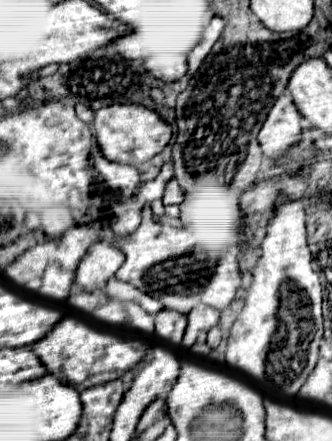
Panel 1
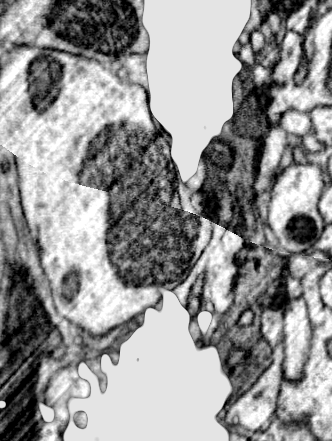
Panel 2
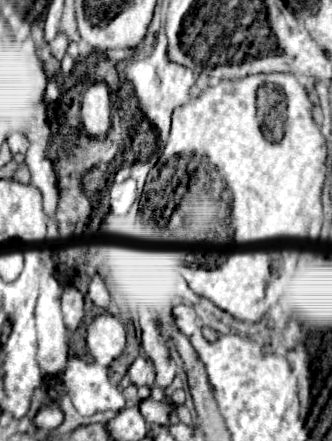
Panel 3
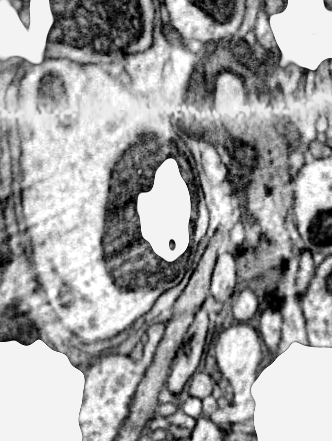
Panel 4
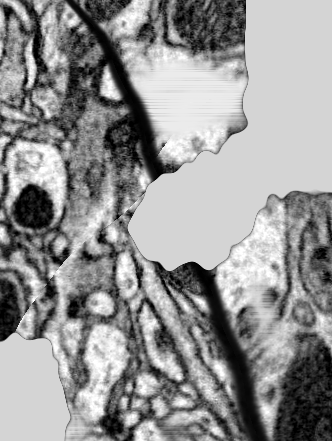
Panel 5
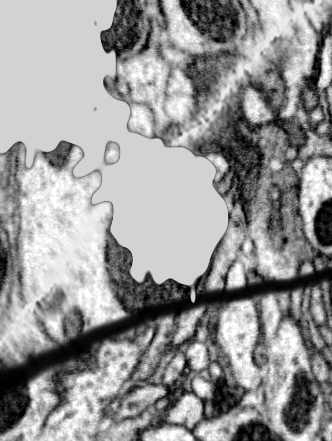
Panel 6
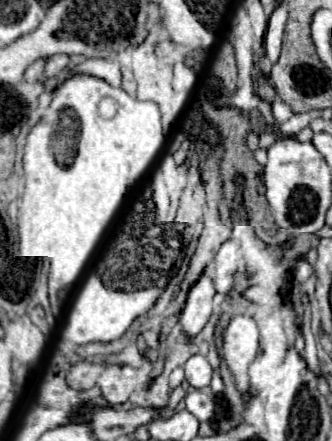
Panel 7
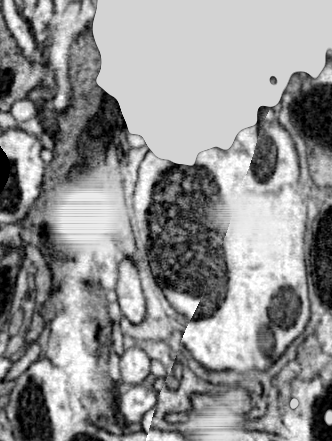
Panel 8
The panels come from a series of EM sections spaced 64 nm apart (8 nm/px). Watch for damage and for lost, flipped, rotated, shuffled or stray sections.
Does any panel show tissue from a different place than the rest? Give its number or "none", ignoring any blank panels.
1

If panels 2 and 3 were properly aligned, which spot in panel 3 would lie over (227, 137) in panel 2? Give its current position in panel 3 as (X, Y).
(88, 163)

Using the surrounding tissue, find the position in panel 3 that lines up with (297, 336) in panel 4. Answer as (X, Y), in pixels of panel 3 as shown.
(43, 319)

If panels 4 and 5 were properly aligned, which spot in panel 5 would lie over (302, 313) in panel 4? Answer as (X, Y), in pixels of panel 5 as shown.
(43, 315)

